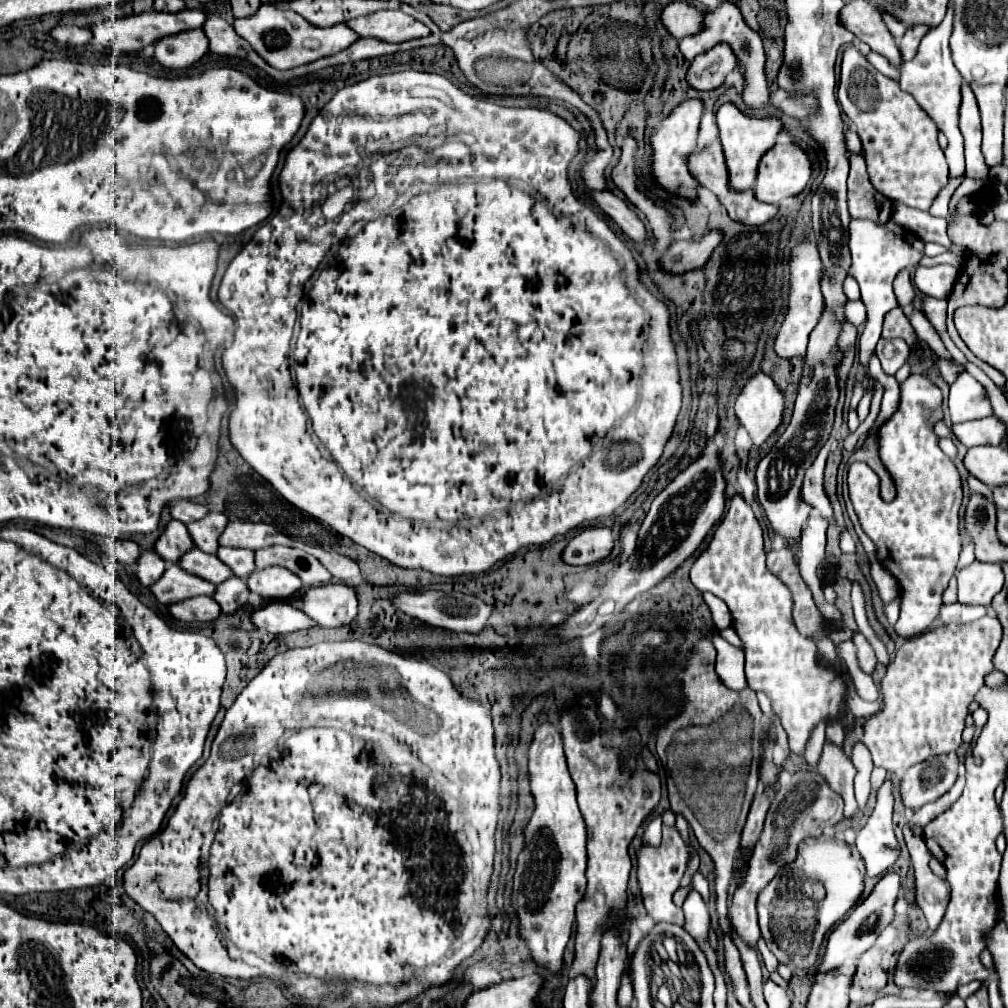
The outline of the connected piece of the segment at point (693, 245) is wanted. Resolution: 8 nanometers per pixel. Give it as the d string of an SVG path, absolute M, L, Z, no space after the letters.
M712 229L710 233L702 235L700 239L688 239L688 241L674 241L668 253L662 257L662 267L674 275L686 273L692 269L700 269L708 263L714 249L722 243L724 231Z

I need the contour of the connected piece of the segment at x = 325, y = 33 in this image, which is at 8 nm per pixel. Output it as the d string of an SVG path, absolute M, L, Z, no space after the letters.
M262 5L252 17L248 19L236 19L234 21L236 33L246 39L254 51L274 69L294 69L306 63L314 63L322 57L330 57L334 53L340 53L348 45L352 45L358 35L348 25L332 25L332 27L316 27L310 25L304 17L300 17L294 11L282 11L274 9L274 5Z

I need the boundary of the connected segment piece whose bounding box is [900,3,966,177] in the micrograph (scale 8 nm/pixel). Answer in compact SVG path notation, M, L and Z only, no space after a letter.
M952 3L948 5L948 13L944 17L944 21L930 29L926 33L926 37L920 43L918 55L912 61L904 61L902 65L902 77L900 77L900 87L902 91L910 93L922 109L926 109L926 113L936 121L936 125L940 127L940 131L948 137L948 149L946 149L946 159L950 165L950 177L962 177L964 171L964 141L962 141L962 133L958 129L958 105L960 105L960 85L962 85L962 75L958 73L958 69L952 63L950 57L950 47L948 47L948 39L952 35L952 23L954 23L954 9Z

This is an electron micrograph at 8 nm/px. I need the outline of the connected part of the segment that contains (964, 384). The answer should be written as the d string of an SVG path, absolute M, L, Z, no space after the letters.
M958 371L958 377L950 387L948 409L952 423L982 419L994 413L984 385L978 383L968 371Z

